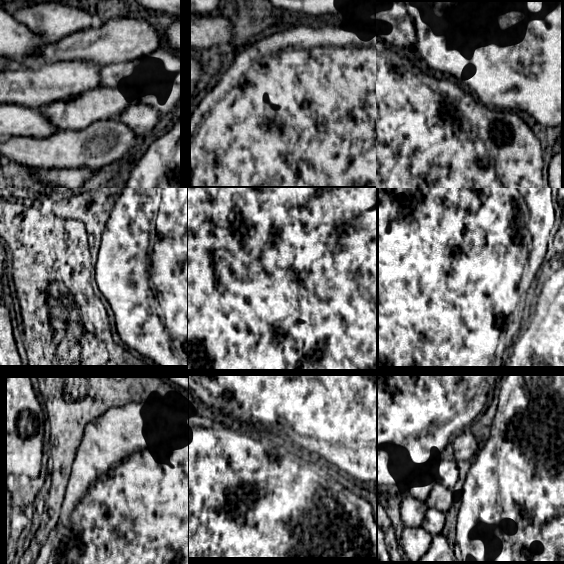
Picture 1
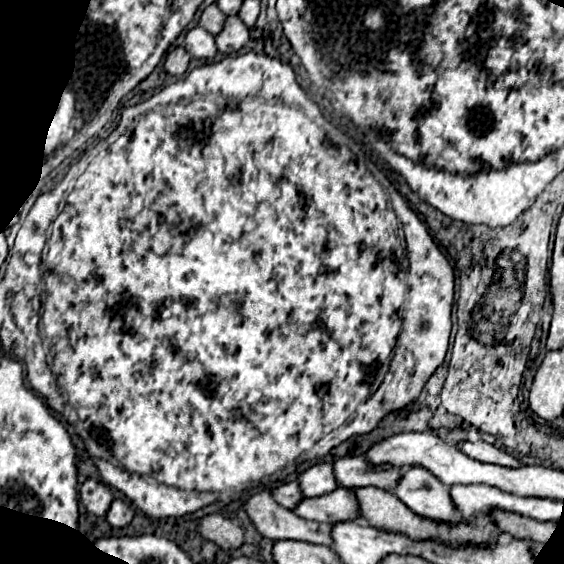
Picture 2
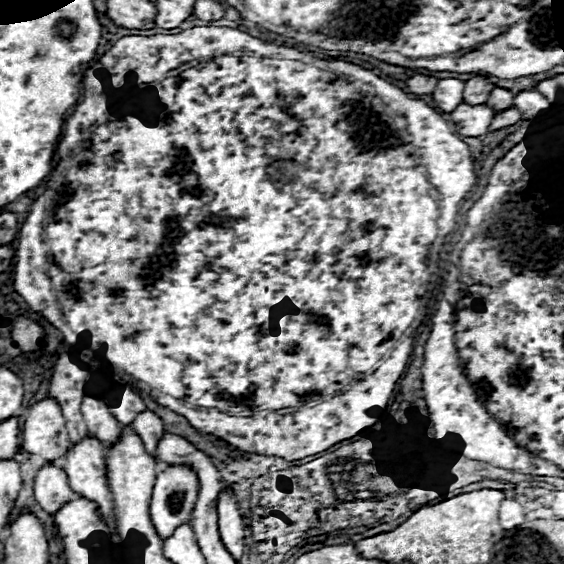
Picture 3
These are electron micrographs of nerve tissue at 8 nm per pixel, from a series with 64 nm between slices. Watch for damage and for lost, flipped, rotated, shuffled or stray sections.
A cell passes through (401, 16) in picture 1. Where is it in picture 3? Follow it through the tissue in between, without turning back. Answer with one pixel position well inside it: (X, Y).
(2, 230)

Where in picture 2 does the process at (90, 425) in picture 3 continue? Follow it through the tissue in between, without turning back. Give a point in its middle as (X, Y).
(338, 504)

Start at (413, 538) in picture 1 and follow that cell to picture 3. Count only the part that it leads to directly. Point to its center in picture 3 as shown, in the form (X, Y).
(532, 103)

